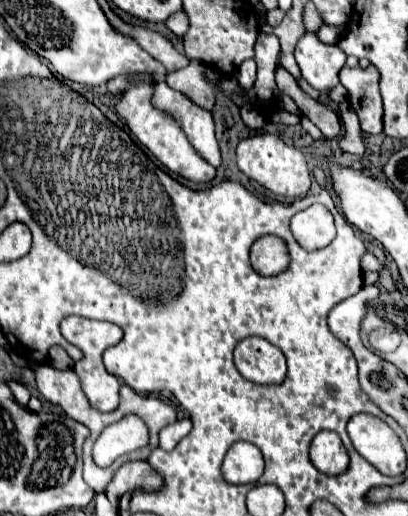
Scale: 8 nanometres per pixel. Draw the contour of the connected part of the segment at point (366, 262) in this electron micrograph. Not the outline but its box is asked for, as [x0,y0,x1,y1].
[361,251,383,272]

